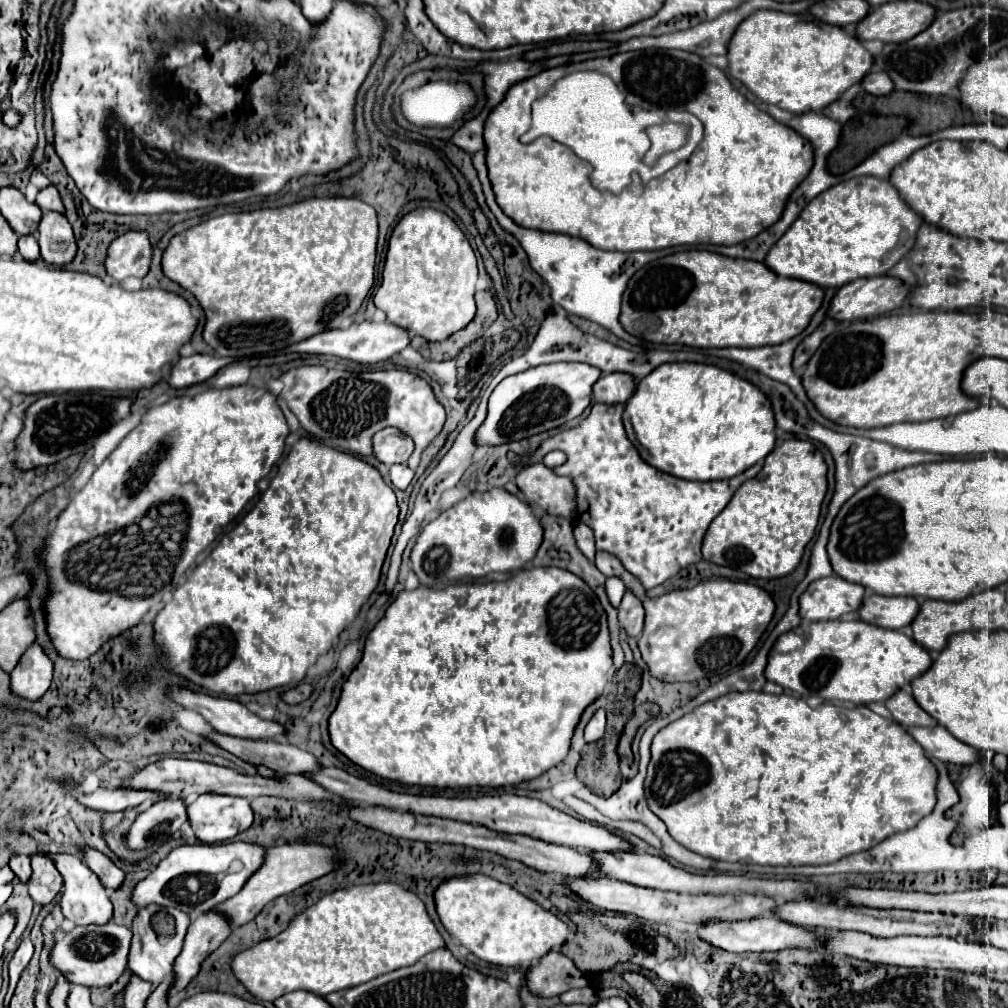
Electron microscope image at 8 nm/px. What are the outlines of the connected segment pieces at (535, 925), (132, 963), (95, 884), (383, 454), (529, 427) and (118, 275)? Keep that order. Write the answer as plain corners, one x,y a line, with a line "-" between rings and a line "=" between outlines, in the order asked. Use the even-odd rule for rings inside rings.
484,874
452,876
434,890
438,918
446,932
474,956
498,964
516,966
518,962
538,962
548,948
560,946
568,938
568,926
552,912
538,906
518,890
=
150,904
150,906
144,906
138,910
134,922
132,922
132,948
130,948
130,958
128,958
128,966
134,974
138,974
140,978
144,980
150,980
154,986
158,986
170,972
172,972
172,964
176,960
176,956
180,954
182,950
182,942
184,942
184,936
186,936
186,930
190,926
190,916
184,914
182,910
178,908
162,908
162,906
156,906
156,904
-
156,912
166,912
174,918
174,928
172,928
172,934
166,934
166,936
158,936
156,930
152,928
152,916
=
44,852
44,856
48,856
54,864
56,870
62,874
64,878
64,892
62,892
62,914
72,920
74,924
104,924
112,920
112,904
108,898
108,890
100,884
100,880
96,878
96,874
92,874
88,870
88,866
84,866
84,862
80,860
80,856
76,854
52,854
52,852
=
384,428
376,432
372,444
374,444
374,456
386,466
404,464
414,450
412,438
408,438
398,428
=
544,364
504,378
488,400
488,416
476,434
478,446
496,446
554,430
578,418
590,404
592,386
602,376
588,364
=
132,230
118,236
110,244
106,258
106,272
116,282
122,282
124,278
130,276
144,278
150,268
150,258
152,258
152,242
148,232

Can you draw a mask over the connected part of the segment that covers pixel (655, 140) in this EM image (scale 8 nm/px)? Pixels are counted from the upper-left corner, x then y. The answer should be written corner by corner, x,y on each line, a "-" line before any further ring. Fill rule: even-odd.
648,126
646,130
652,146
646,154
646,164
648,166
654,166
658,162
658,158
664,154
664,152
670,152
666,150
664,146
684,146
686,142
686,128
666,128
666,126

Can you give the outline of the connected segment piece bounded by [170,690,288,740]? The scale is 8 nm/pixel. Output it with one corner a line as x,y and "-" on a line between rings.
178,690
178,692
172,692
170,694
174,702
178,702
180,706
188,708
188,710
194,710
198,714
204,716
206,722
212,724
212,728
220,734
228,734
228,736
238,736
238,738
248,738
248,740
270,740
270,738
276,738
276,736
286,736
286,728
278,722
268,722
268,720
262,720
260,716
252,714
244,704
236,702
236,700
228,700
228,698
212,698
212,696
206,696
206,694
196,694
196,692
190,692
190,690

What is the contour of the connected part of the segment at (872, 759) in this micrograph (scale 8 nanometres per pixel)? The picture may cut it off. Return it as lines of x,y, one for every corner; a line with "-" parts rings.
730,692
714,702
698,706
694,712
662,728
652,742
652,760
646,776
646,800
650,810
666,824
668,832
688,850
704,854
708,858
742,862
742,864
764,864
764,866
800,866
800,864
832,864
844,856
864,852
884,838
914,828
924,816
936,806
936,782
938,770
926,758
922,746
892,718
882,718
866,706
844,708
834,704
820,704
810,708
804,700
788,694
766,694
766,692

